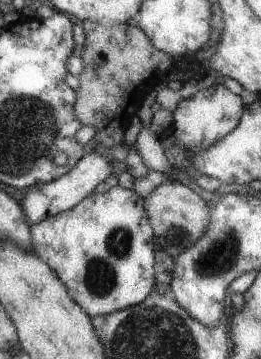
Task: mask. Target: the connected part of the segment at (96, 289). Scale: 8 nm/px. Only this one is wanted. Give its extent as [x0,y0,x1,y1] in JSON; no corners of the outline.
[30,186,155,318]

